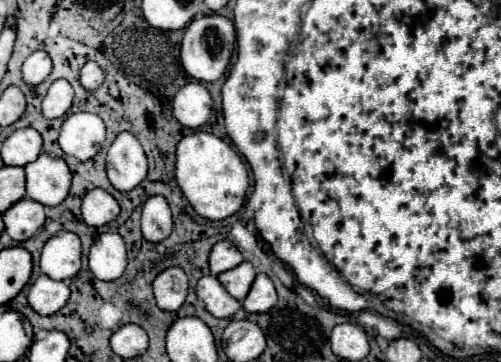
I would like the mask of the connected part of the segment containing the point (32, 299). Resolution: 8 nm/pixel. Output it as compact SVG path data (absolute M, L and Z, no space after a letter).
M41 274L29 288L27 294L29 306L41 314L41 316L51 316L59 312L67 300L69 300L69 288L65 282L57 282L45 274Z

